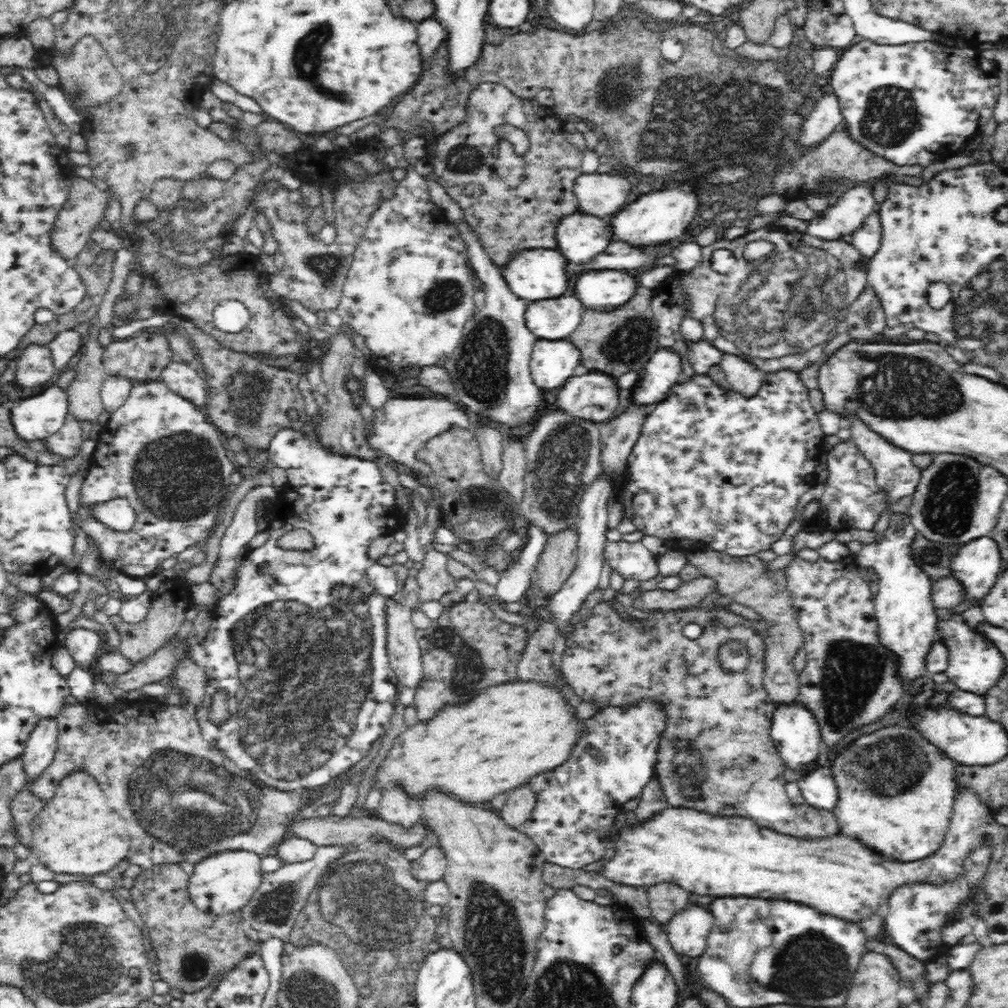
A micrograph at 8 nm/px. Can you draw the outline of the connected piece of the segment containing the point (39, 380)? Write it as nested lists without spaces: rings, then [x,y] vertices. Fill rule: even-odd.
[[[31,342],[18,352],[16,382],[22,387],[42,386],[58,372],[54,367],[49,344]]]

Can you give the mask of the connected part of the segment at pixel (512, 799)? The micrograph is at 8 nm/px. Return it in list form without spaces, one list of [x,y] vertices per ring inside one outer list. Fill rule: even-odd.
[[[522,786],[510,792],[506,804],[502,806],[502,810],[498,811],[498,814],[510,828],[519,829],[529,820],[534,805],[534,793],[528,786]]]

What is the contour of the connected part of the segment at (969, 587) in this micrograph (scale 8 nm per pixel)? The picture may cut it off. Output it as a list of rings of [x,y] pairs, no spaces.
[[[990,536],[973,540],[954,551],[952,558],[950,558],[950,576],[958,581],[958,586],[962,589],[960,603],[964,600],[964,602],[972,602],[974,606],[980,604],[995,582],[1000,562],[999,545]]]

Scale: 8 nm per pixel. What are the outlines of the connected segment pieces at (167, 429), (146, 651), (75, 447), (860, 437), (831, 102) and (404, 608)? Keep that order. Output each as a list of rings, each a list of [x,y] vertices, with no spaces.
[[[160,380],[134,382],[126,403],[111,414],[97,438],[96,452],[90,459],[89,471],[79,493],[87,504],[127,498],[136,511],[134,526],[128,532],[116,532],[88,519],[84,509],[79,509],[74,517],[79,532],[89,534],[97,544],[99,560],[130,576],[145,578],[160,571],[164,560],[180,554],[188,546],[202,546],[211,528],[218,524],[220,511],[233,489],[232,474],[239,469],[230,459],[223,442],[221,430],[192,401],[171,392]]]
[[[184,576],[165,577],[156,590],[150,590],[150,594],[152,597],[144,620],[134,624],[116,623],[115,627],[121,637],[120,644],[115,651],[136,663],[150,656],[158,646],[162,646],[166,640],[174,637],[180,630],[182,622],[185,621],[185,612],[193,606],[189,584],[184,580]]]
[[[69,414],[64,426],[45,438],[45,445],[60,460],[76,456],[82,446],[82,422]]]
[[[852,419],[846,420],[847,426],[851,430],[850,440],[858,450],[862,452],[865,458],[872,463],[872,467],[876,470],[876,476],[878,484],[891,494],[889,497],[892,501],[898,501],[901,497],[906,495],[912,495],[915,492],[915,488],[918,486],[922,475],[924,475],[924,469],[920,469],[914,460],[912,460],[912,452],[906,452],[903,448],[898,448],[890,442],[886,442],[884,438],[880,438],[876,432],[868,430],[864,423],[860,420]]]
[[[824,92],[818,100],[811,102],[804,121],[804,134],[799,140],[803,146],[810,146],[828,137],[842,122],[842,105],[837,92]]]
[[[387,598],[388,659],[398,683],[406,688],[416,688],[422,682],[424,672],[416,627],[411,621],[413,611],[405,603]]]

